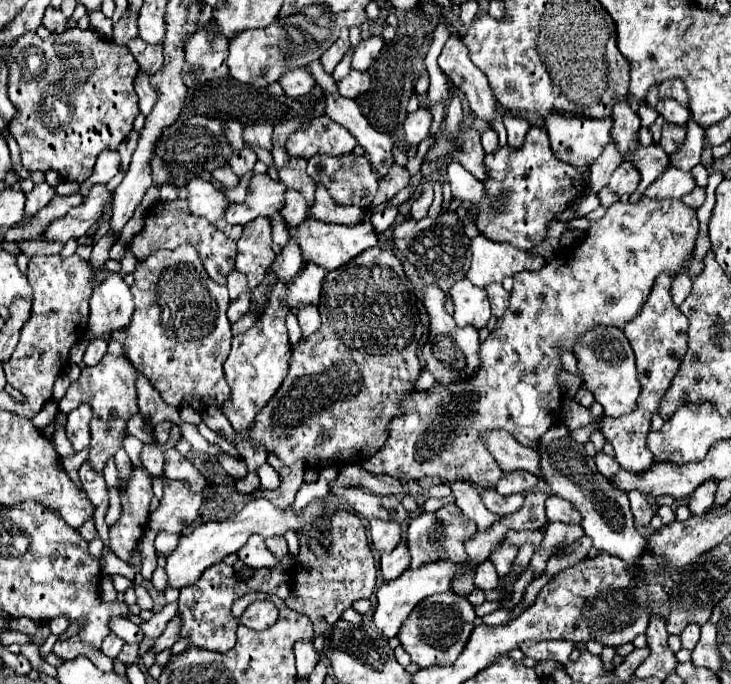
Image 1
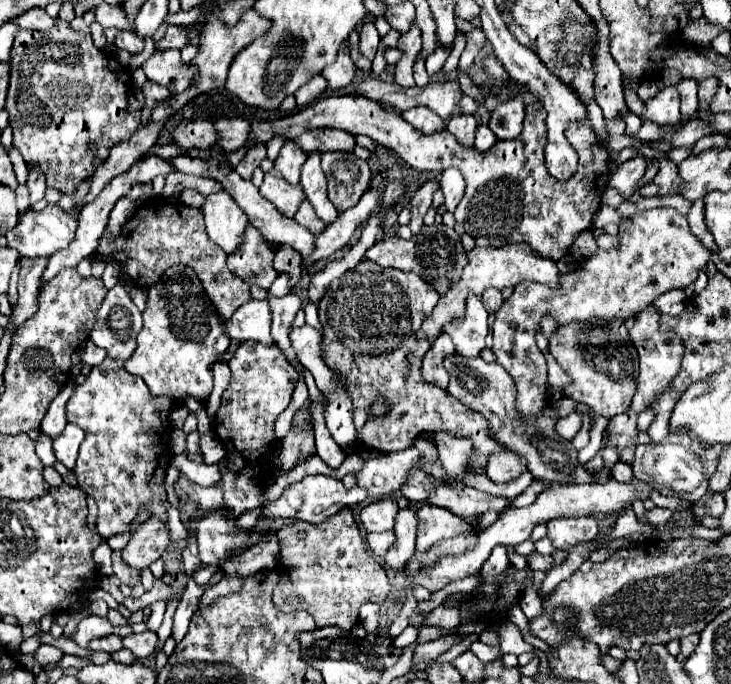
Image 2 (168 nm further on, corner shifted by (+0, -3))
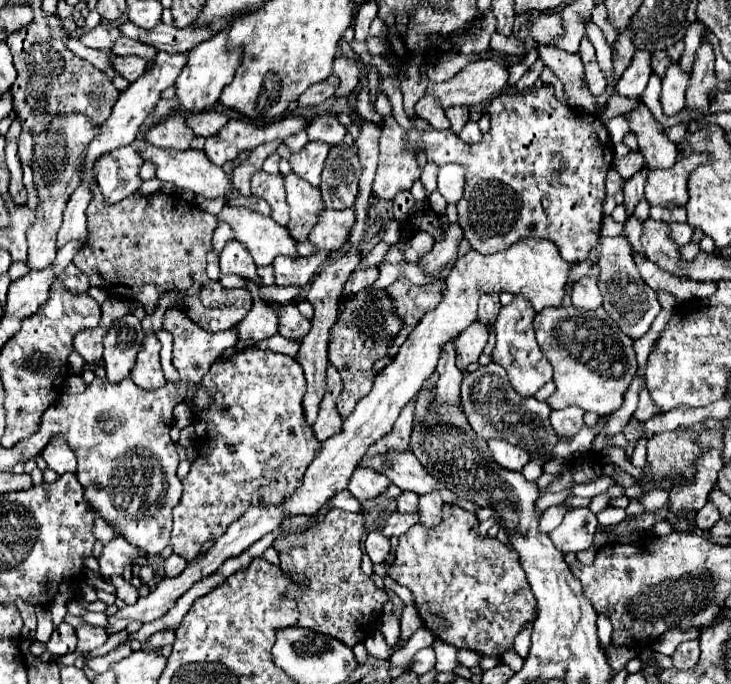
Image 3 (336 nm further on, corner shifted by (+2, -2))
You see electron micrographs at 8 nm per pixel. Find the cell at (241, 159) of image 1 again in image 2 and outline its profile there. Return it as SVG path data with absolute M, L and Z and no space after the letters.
M259 144L259 146L253 146L249 148L249 152L245 154L245 158L237 164L235 172L245 178L245 180L251 180L251 174L253 170L259 166L259 162L265 158L265 144Z

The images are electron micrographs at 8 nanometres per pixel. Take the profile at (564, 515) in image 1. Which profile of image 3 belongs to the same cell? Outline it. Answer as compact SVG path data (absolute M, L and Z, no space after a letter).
M571 509L561 521L561 525L549 533L549 537L559 551L577 553L593 545L595 527L595 513L591 513L589 509Z

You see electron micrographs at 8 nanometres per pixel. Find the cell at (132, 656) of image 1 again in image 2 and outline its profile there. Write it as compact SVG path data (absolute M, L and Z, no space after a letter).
M149 630L143 634L131 634L131 636L123 638L123 646L127 650L131 650L135 660L143 660L143 658L151 656L155 644L157 644L157 634L149 632Z

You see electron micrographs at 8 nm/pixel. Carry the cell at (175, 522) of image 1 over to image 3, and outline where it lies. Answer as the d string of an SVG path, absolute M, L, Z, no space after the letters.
M121 537L111 539L109 543L105 543L101 555L99 555L99 575L103 579L113 577L113 575L121 575L125 565L133 563L133 559L137 559L137 549L127 543Z

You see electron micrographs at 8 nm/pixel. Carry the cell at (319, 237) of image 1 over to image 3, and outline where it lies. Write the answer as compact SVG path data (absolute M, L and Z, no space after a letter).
M147 145L147 147L141 147L139 155L143 157L143 161L149 161L155 165L157 179L169 181L179 189L193 191L195 195L215 199L215 197L225 197L225 193L231 189L231 181L227 179L223 169L217 165L211 165L211 161L207 161L207 155L203 151L193 151L193 149L177 151L177 149L163 149L163 147Z

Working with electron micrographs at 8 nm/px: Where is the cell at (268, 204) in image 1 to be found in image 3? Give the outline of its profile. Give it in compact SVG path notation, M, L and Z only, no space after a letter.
M289 173L285 177L285 189L287 203L291 207L291 221L287 229L295 241L305 241L325 209L321 191L307 185L307 181L301 177L295 177L295 173Z

